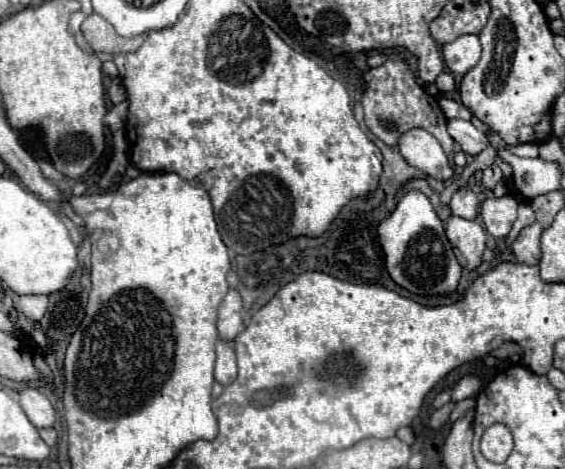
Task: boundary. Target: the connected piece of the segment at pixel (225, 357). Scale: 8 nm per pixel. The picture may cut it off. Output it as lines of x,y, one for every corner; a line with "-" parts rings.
218,341
216,345
216,365
214,365
214,379
226,387
236,379
236,357
230,343

